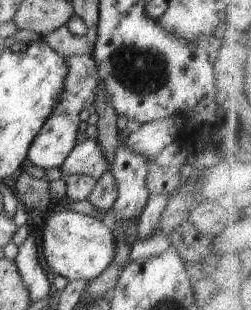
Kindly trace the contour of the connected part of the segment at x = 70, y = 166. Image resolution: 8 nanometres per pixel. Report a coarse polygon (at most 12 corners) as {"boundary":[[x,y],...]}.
{"boundary":[[94,139],[76,144],[60,168],[63,180],[86,175],[98,180],[107,171]]}

